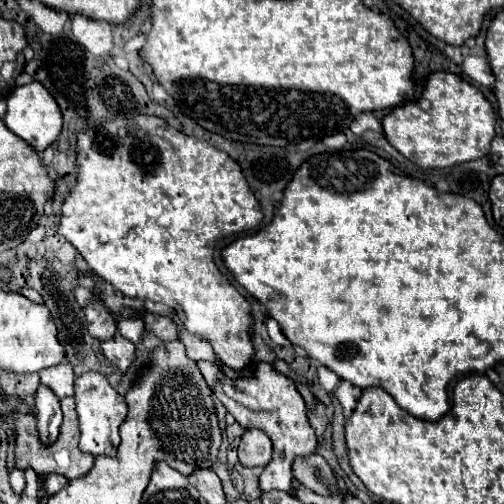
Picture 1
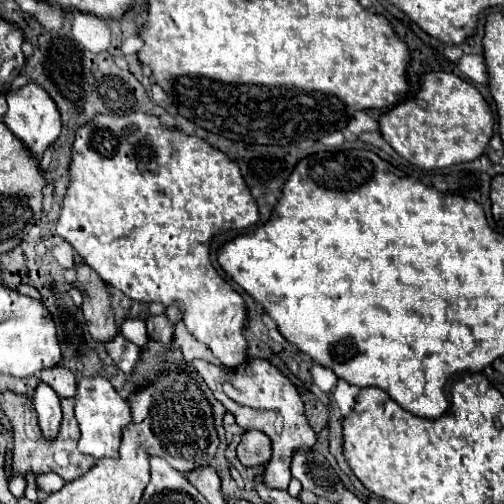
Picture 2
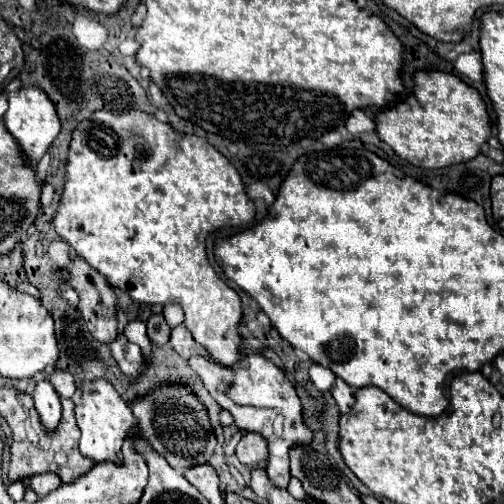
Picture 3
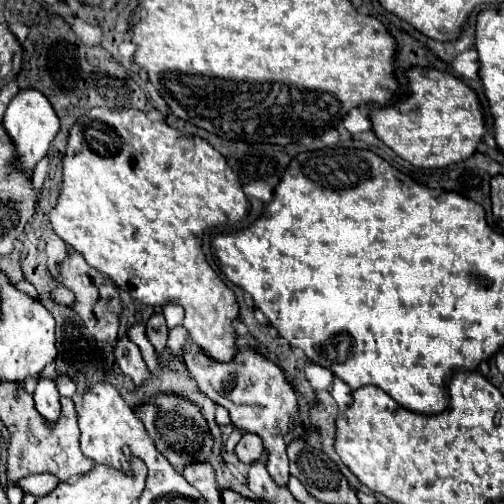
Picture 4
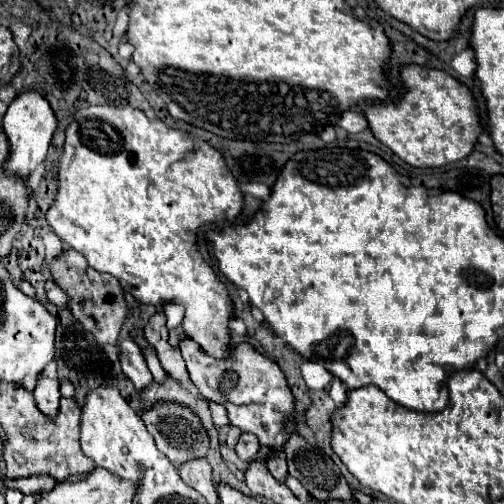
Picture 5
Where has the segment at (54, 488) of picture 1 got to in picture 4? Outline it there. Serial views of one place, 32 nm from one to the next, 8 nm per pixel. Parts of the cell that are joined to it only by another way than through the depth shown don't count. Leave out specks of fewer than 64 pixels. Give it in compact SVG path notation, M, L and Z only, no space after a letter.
M36 474L36 476L26 476L24 480L18 480L14 484L20 486L24 494L34 494L36 498L40 498L40 496L52 492L58 486L58 480L48 474Z

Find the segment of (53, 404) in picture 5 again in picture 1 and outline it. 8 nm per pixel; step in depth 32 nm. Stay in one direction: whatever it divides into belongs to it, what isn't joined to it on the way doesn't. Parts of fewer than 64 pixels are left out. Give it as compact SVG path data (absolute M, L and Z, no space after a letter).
M44 384L34 394L34 408L36 408L36 418L38 418L38 432L40 440L44 444L52 444L58 436L58 428L62 424L62 410L60 410L60 400L58 396Z

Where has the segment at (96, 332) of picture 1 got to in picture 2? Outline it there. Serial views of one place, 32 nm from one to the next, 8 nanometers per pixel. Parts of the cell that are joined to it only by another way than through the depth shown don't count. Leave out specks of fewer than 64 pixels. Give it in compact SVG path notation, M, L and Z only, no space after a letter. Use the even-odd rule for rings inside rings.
M76 264L74 270L76 270L74 286L84 290L84 302L80 308L88 324L88 330L94 340L110 342L118 334L118 326L114 322L112 312L112 296L108 288L102 284L102 278L88 264ZM78 278L88 280L88 284L80 286Z

